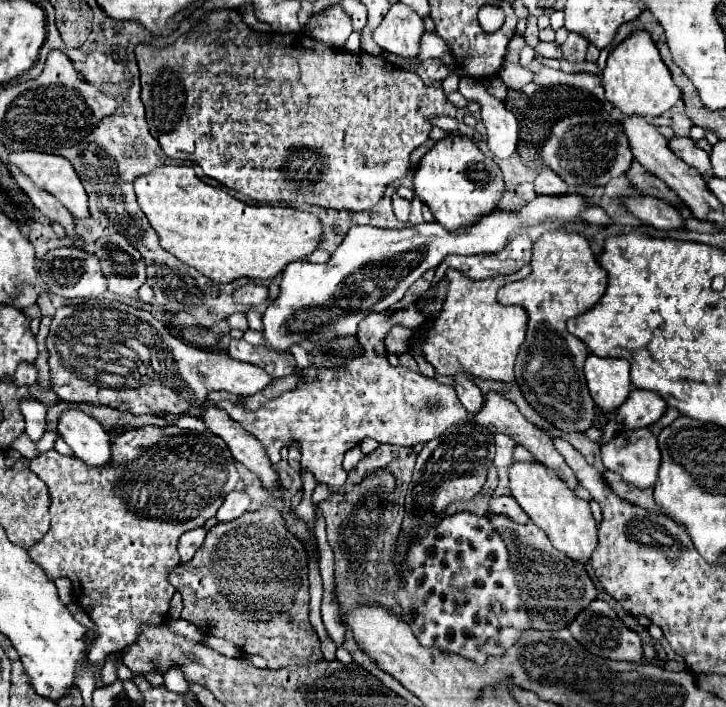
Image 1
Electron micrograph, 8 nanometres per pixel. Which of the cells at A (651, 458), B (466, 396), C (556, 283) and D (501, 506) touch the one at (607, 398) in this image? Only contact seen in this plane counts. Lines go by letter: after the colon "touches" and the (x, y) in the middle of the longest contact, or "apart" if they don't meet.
A: apart
B: apart
C: touches (586, 381)
D: apart

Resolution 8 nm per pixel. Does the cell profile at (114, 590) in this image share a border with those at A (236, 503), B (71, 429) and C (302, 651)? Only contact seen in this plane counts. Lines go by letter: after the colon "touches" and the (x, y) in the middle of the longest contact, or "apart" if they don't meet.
A: touches (223, 501)
B: touches (96, 466)
C: touches (168, 574)

